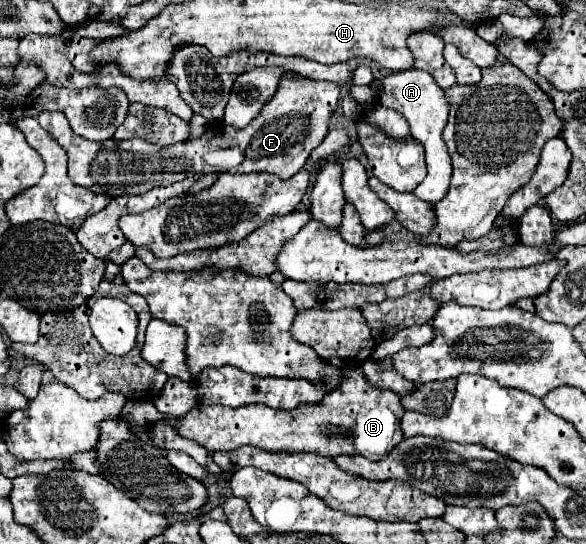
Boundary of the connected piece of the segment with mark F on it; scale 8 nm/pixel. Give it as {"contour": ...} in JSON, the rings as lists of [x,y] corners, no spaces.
{"contour":[[[293,74],[293,78],[285,78],[281,82],[277,94],[261,108],[261,114],[249,126],[237,130],[233,126],[213,124],[203,136],[173,146],[155,146],[141,138],[125,142],[91,142],[75,136],[61,112],[43,112],[37,120],[41,128],[67,150],[69,178],[75,184],[93,192],[123,196],[143,194],[155,186],[169,186],[189,178],[189,174],[267,172],[279,178],[291,178],[297,170],[303,170],[309,154],[325,140],[337,102],[339,86],[335,82],[297,78]]]}

